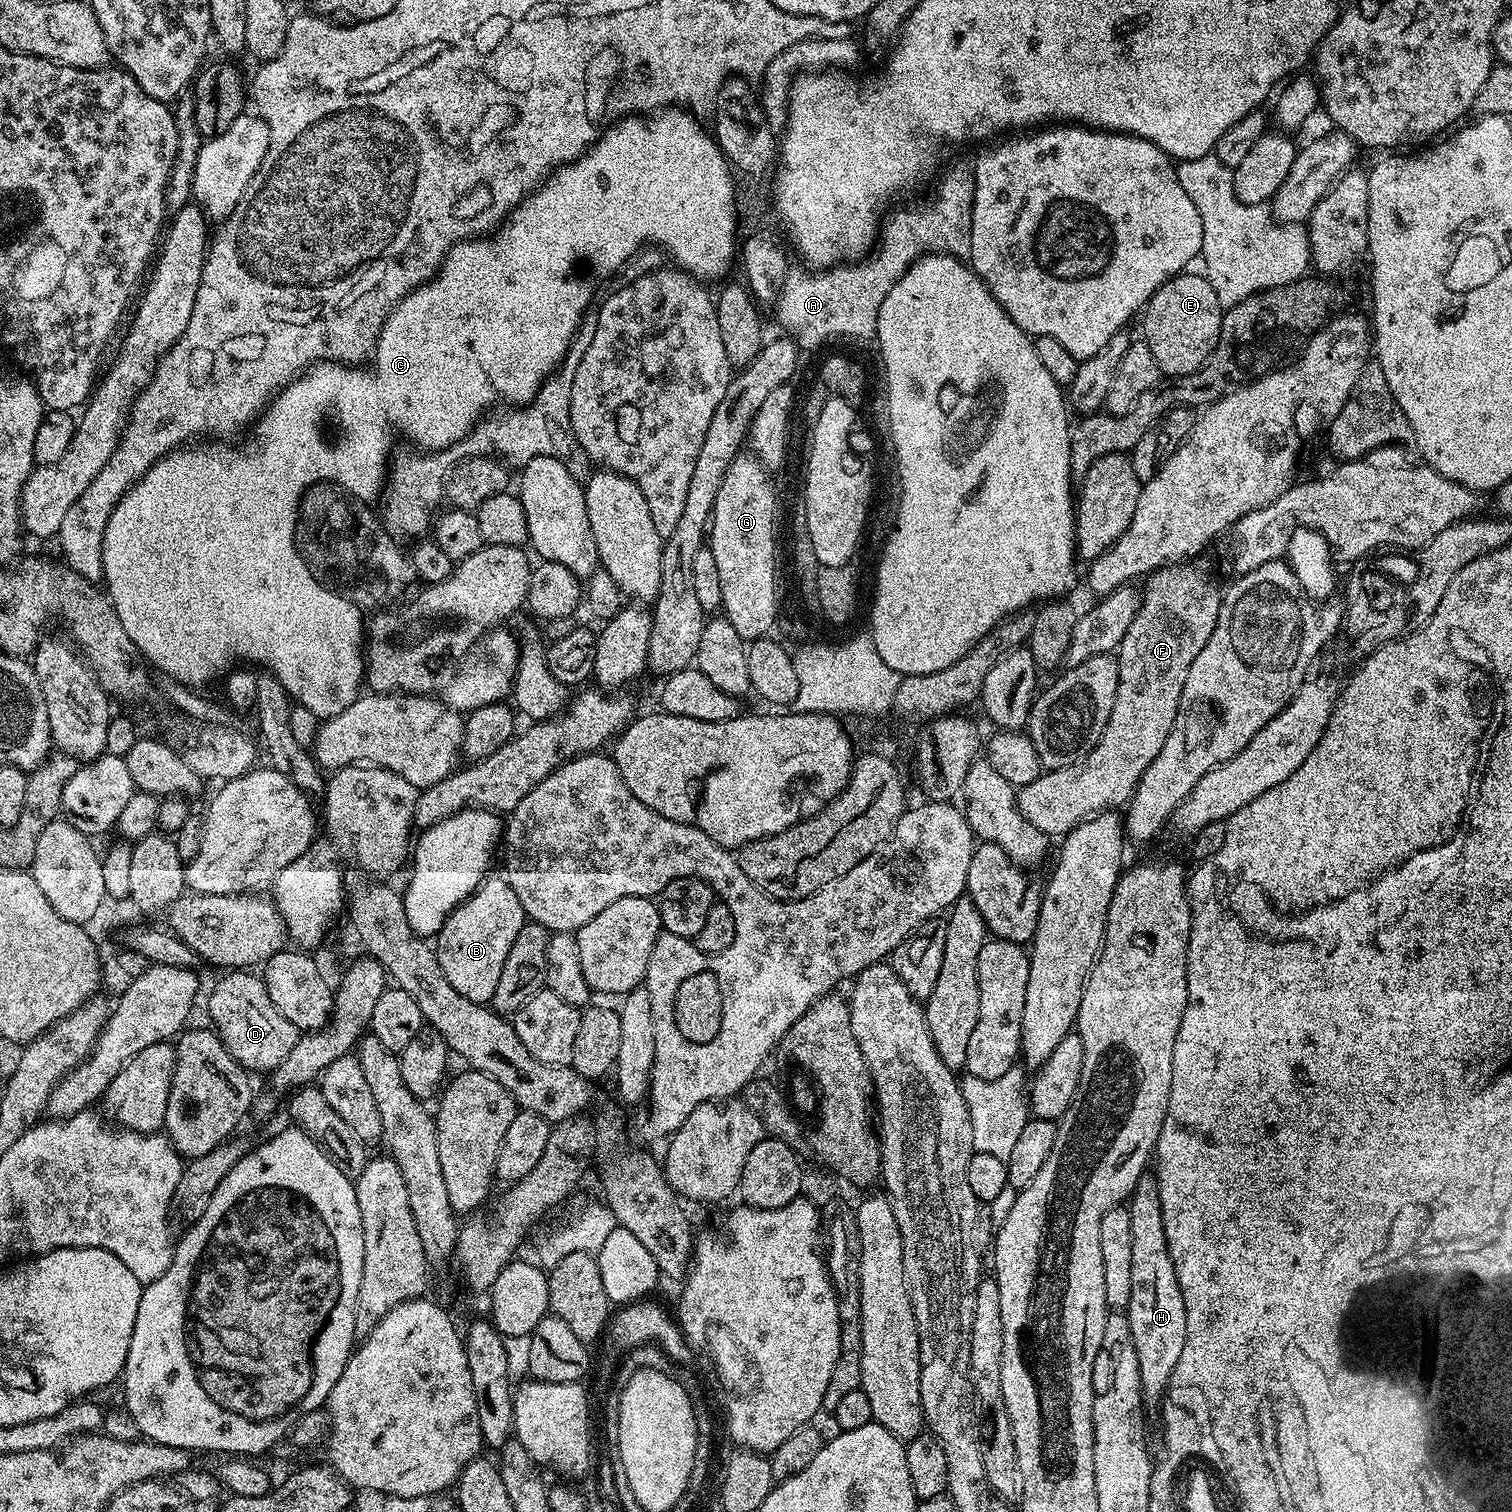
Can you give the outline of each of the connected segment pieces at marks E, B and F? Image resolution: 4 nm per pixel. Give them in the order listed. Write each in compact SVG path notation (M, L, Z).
M1192 270L1173 276L1148 299L1142 312L1142 339L1150 346L1150 354L1154 354L1154 362L1158 362L1165 377L1189 376L1200 369L1220 341L1225 311L1207 276L1195 276Z
M489 875L477 886L475 894L464 900L449 914L446 922L434 937L438 966L446 974L446 982L470 998L470 1002L487 1005L494 990L498 990L498 978L502 978L502 966L506 966L506 954L518 938L518 930L526 923L521 902L503 875Z
M1192 562L1167 564L1147 577L1148 585L1142 588L1138 614L1134 622L1130 622L1130 630L1126 630L1114 656L1118 666L1118 694L1099 742L1078 762L1041 771L1036 780L1018 788L1018 810L1028 819L1030 826L1038 826L1038 830L1042 830L1042 834L1049 838L1063 838L1091 816L1099 816L1102 812L1127 805L1146 766L1158 758L1158 750L1162 750L1162 745L1166 743L1170 726L1174 726L1174 718L1178 714L1182 686L1186 686L1186 674L1190 674L1190 662L1198 658L1198 650L1202 650L1210 634L1214 634L1222 599L1222 588L1194 565Z

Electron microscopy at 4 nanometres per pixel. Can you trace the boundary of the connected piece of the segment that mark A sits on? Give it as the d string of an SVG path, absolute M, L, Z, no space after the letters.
M956 164L944 172L936 193L929 200L916 204L913 208L900 208L892 217L883 221L878 233L878 243L867 258L859 262L848 262L843 266L820 270L820 280L812 280L812 270L789 271L786 281L786 296L788 292L788 308L780 308L776 316L785 333L791 336L803 349L816 348L835 336L853 336L856 340L875 337L878 310L882 310L882 302L886 294L894 287L894 282L906 274L906 270L915 260L923 256L931 256L934 252L942 252L945 256L971 257L970 238L972 237L972 195L976 178L971 167Z

